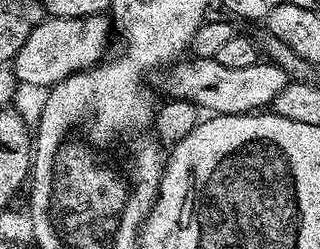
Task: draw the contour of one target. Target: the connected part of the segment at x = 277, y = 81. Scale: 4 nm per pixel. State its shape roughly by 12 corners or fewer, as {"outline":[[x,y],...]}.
{"outline":[[271,61],[177,62],[167,94],[212,115],[271,108],[290,82]]}

